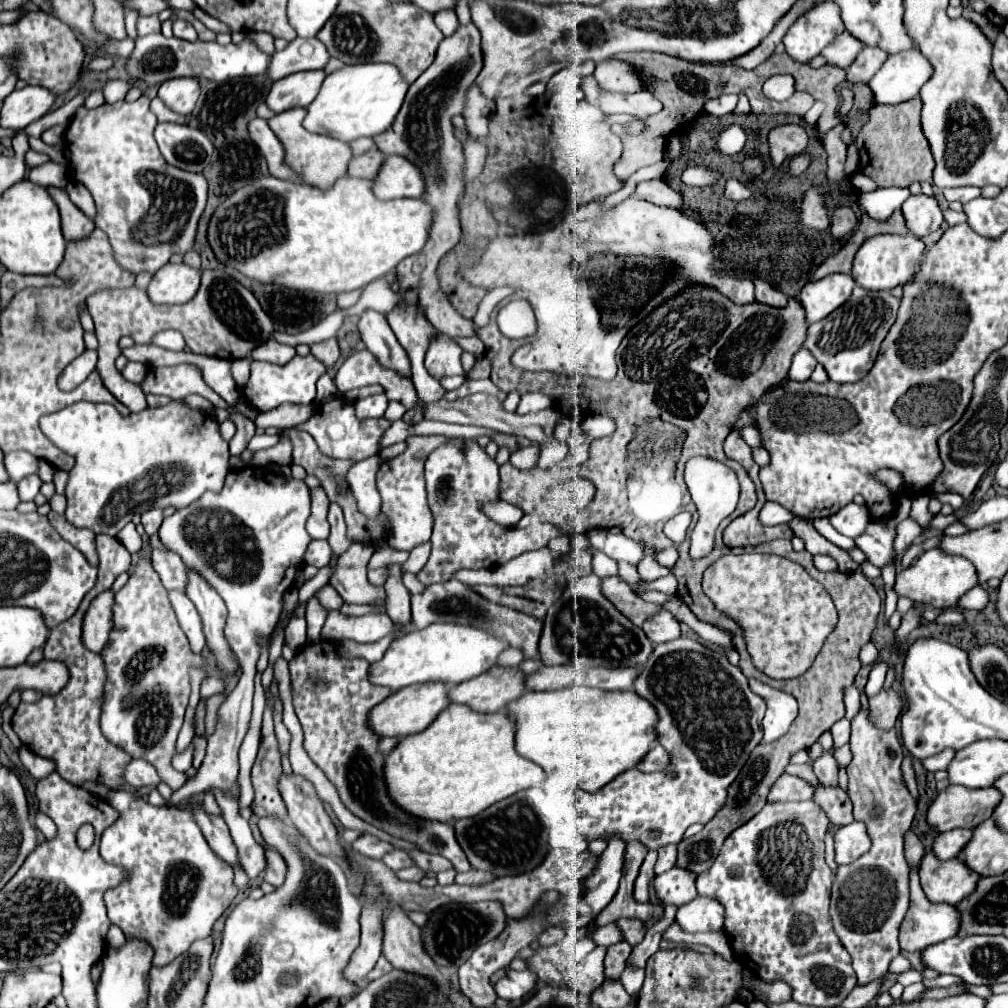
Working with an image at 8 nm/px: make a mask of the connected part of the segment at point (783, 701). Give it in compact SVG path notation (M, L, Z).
M748 678L750 682L750 688L764 696L766 698L766 704L768 704L768 710L766 710L766 716L764 716L764 738L762 742L768 744L768 742L774 742L778 736L784 736L792 724L792 720L796 718L798 714L798 704L794 700L794 696L790 694L784 694L760 680L754 680L754 678Z

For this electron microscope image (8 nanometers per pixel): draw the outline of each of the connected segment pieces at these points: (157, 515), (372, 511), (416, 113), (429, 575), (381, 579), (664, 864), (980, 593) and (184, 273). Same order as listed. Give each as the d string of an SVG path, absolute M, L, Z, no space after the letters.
M152 508L152 510L146 510L144 516L142 516L142 526L146 530L146 534L156 534L160 524L162 524L164 516L162 516L162 508Z
M376 454L372 458L360 460L348 472L348 484L356 496L358 508L366 516L376 516L380 512L380 494L376 490L376 470L380 468L382 458Z
M474 22L460 24L456 32L448 38L444 38L438 46L436 60L424 70L424 74L410 86L404 106L400 114L396 116L394 124L374 138L376 146L384 154L400 154L410 158L420 172L426 178L426 194L424 200L430 202L436 210L436 218L432 224L432 232L428 238L428 244L404 262L396 266L400 290L406 288L418 288L420 290L420 304L426 314L426 318L444 334L448 336L472 336L472 320L464 318L448 300L448 296L442 292L436 268L440 258L452 250L460 240L460 222L458 222L458 200L462 190L462 144L456 140L452 130L452 118L458 114L464 114L466 108L466 92L474 84L476 76L480 74L484 66L484 54L480 44L480 30Z
M450 438L442 446L438 446L432 454L426 458L426 490L428 490L428 502L434 514L434 532L432 532L432 554L426 562L426 566L418 572L418 580L422 584L434 584L434 582L444 582L450 580L450 576L456 570L462 568L496 568L522 552L528 550L540 550L546 548L548 542L557 536L566 535L566 532L557 529L549 523L536 522L530 528L502 528L496 522L488 520L482 512L480 506L490 500L498 500L498 464L484 452L482 446L478 446L476 440L470 438Z
M382 566L382 568L374 568L368 572L368 580L374 584L374 586L382 586L388 578L388 568Z
M668 844L666 848L662 846L658 850L658 862L656 862L656 874L662 874L662 872L668 872L672 866L674 866L674 860L676 860L676 844Z
M974 586L958 600L958 610L982 610L988 604L988 592L982 586Z
M164 264L148 286L148 296L154 304L184 304L200 286L200 270L188 264Z

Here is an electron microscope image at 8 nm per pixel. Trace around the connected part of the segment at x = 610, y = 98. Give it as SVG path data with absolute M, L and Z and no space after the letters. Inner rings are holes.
M587 76L581 83L584 98L594 108L604 108L604 114L630 114L636 118L646 118L662 110L660 102L652 92L634 92L634 94L612 94L604 92L596 85L594 77Z

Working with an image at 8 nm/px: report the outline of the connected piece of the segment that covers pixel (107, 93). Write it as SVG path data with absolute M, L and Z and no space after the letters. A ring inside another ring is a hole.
M108 80L104 84L104 98L106 98L106 102L124 100L126 92L128 92L128 82L124 82L124 80Z

